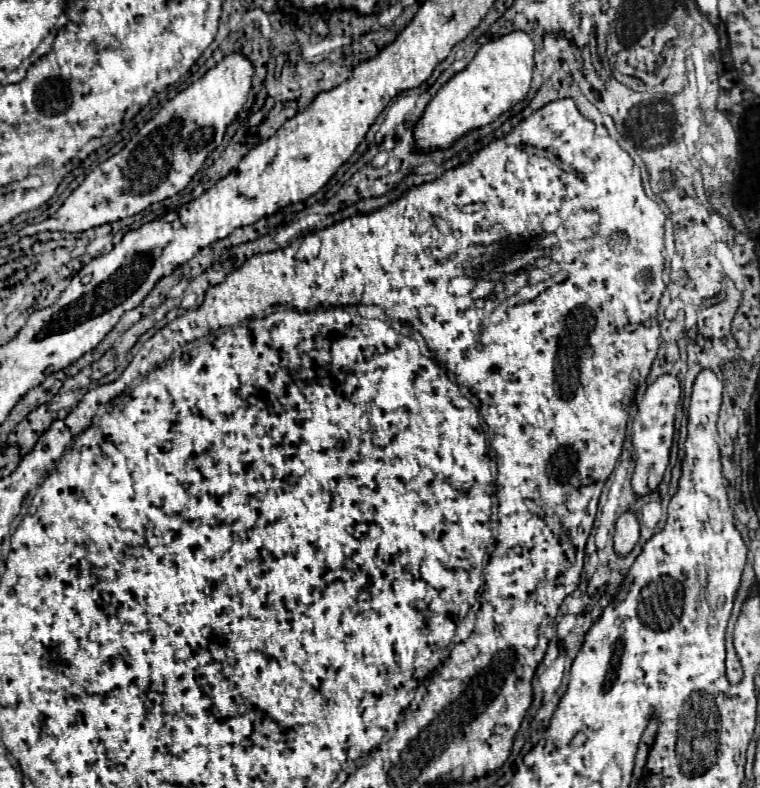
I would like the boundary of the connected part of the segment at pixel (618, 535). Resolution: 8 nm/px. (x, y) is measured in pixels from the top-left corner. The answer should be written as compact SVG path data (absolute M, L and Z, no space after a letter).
M626 511L616 521L614 531L614 551L618 555L628 555L628 551L634 549L634 545L640 539L640 523L634 511Z

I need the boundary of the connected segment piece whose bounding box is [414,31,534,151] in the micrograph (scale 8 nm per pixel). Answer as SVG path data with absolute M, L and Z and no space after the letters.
M512 31L504 37L484 43L472 63L456 73L428 103L420 123L414 129L418 151L450 147L464 133L492 123L500 113L522 101L530 89L534 43L524 31Z

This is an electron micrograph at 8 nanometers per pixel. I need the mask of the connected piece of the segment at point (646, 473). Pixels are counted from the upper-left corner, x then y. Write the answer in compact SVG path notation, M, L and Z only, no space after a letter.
M662 375L648 385L644 399L638 405L638 413L632 423L632 445L634 445L634 461L636 461L636 469L632 475L632 491L638 497L656 491L656 487L664 477L674 439L674 415L680 395L682 395L680 381L674 375Z

